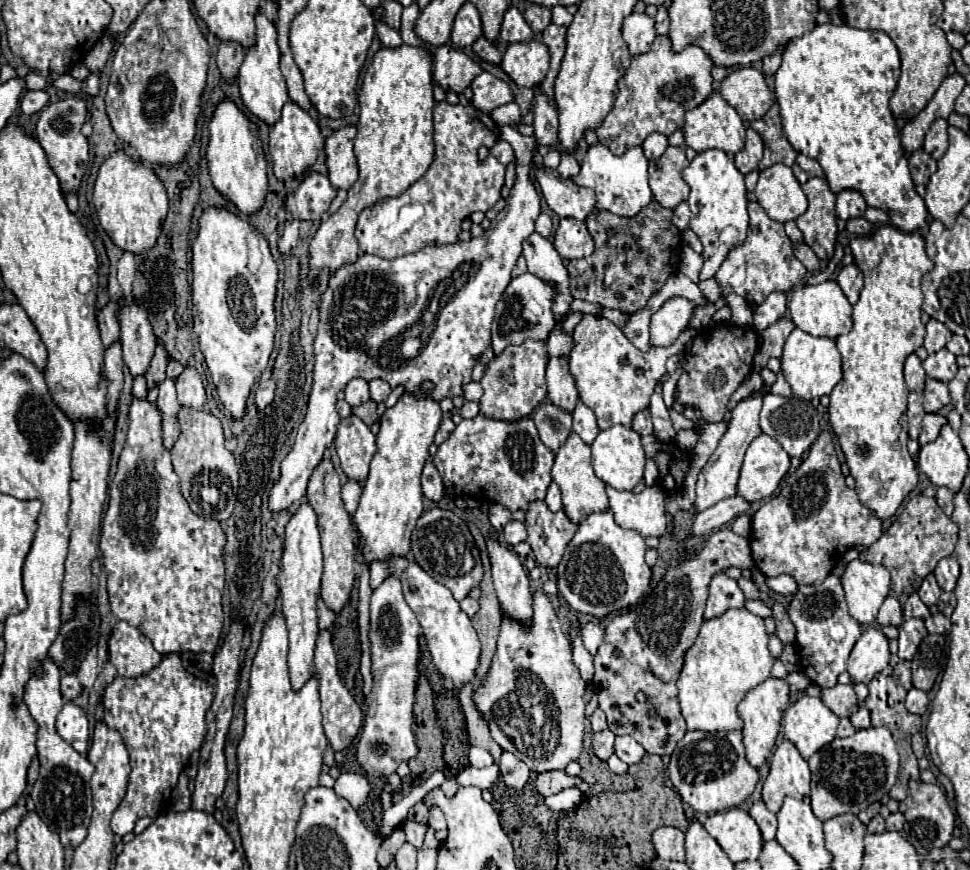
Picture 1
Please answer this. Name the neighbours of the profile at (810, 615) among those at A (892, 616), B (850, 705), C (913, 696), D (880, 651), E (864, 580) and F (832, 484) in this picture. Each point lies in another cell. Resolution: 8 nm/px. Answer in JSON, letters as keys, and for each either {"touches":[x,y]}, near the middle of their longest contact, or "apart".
{"A":"apart","B":{"touches":[829,686]},"C":"apart","D":{"touches":[852,648]},"E":{"touches":[847,605]},"F":{"touches":[815,584]}}

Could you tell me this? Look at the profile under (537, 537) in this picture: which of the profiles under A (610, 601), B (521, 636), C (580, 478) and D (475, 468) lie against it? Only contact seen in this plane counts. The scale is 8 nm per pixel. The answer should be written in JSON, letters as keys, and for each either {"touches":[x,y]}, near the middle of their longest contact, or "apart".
{"A":{"touches":[567,546]},"B":"apart","C":{"touches":[569,519]},"D":{"touches":[532,502]}}

